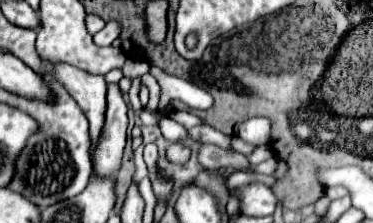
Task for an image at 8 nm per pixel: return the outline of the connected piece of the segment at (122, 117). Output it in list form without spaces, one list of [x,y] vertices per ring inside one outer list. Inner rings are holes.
[[[109,85],[105,123],[93,151],[93,169],[95,175],[99,175],[101,179],[111,177],[121,167],[123,149],[127,141],[125,131],[127,131],[127,105],[123,101],[119,87]]]

